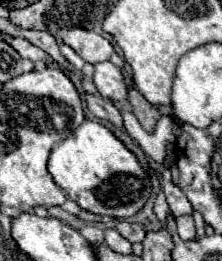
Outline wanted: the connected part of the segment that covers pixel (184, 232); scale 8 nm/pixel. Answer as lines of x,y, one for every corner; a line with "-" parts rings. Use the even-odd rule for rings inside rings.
181,215
175,219
177,221
177,233
183,241
191,241
195,239
195,223
193,223
193,215

